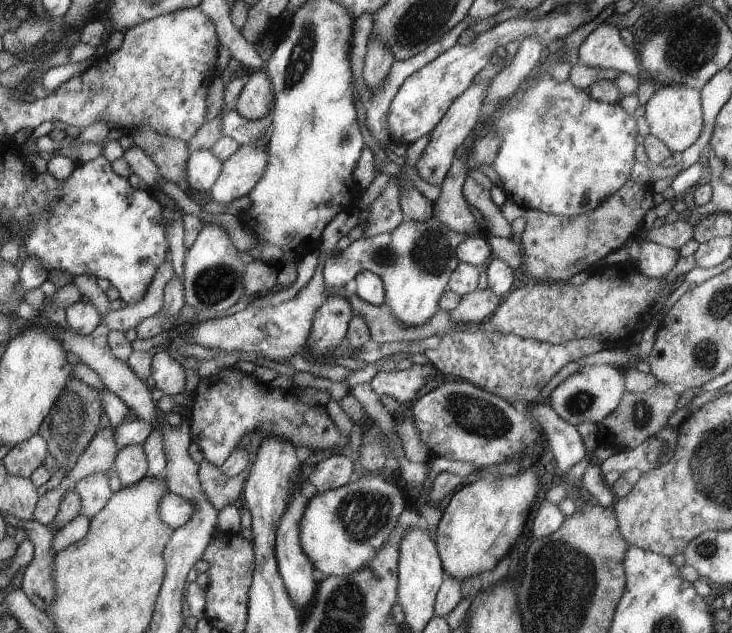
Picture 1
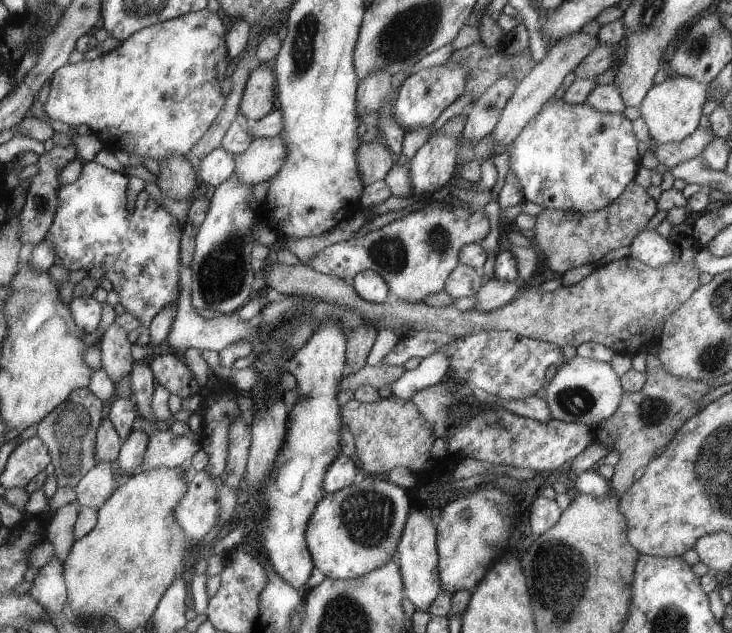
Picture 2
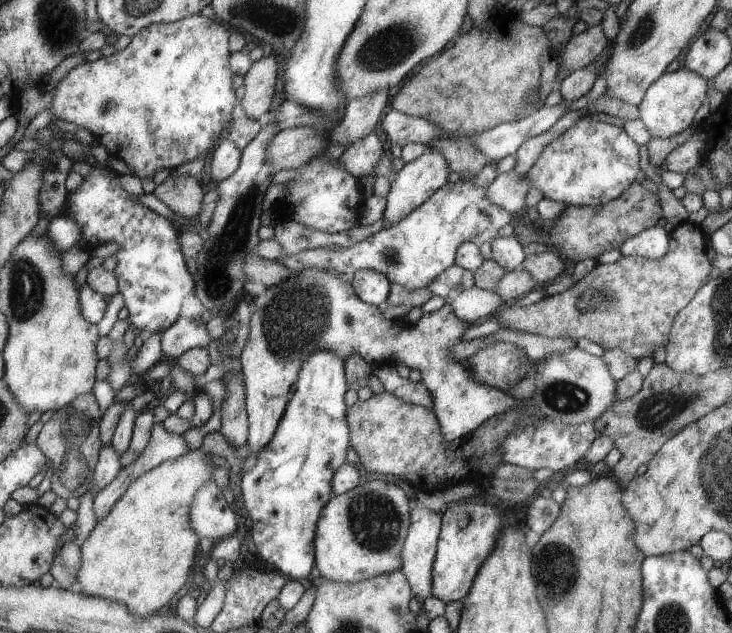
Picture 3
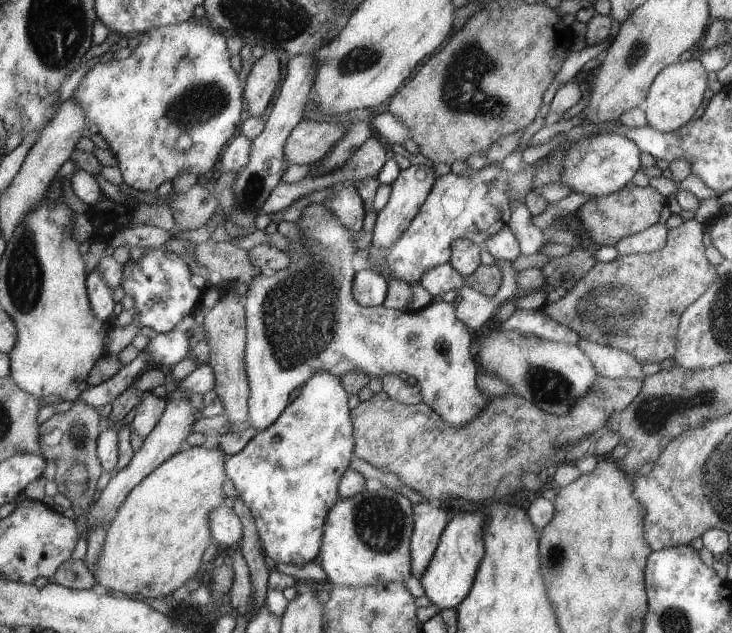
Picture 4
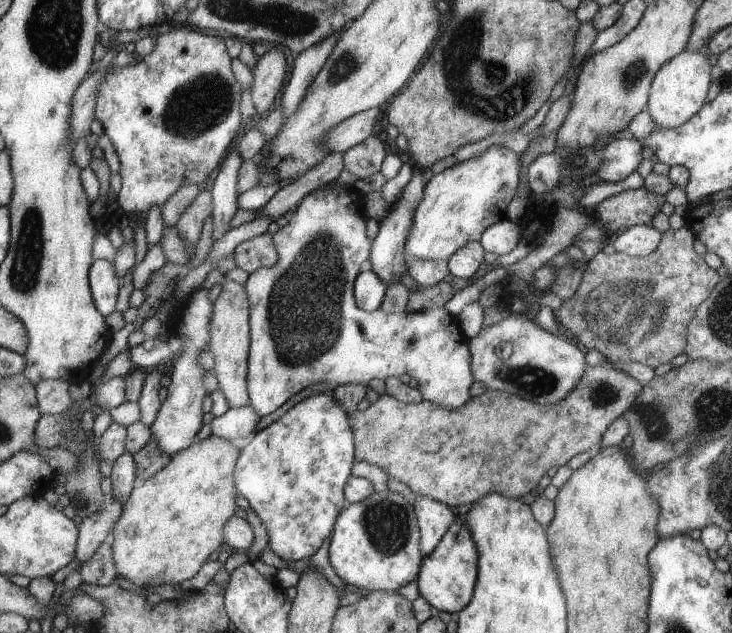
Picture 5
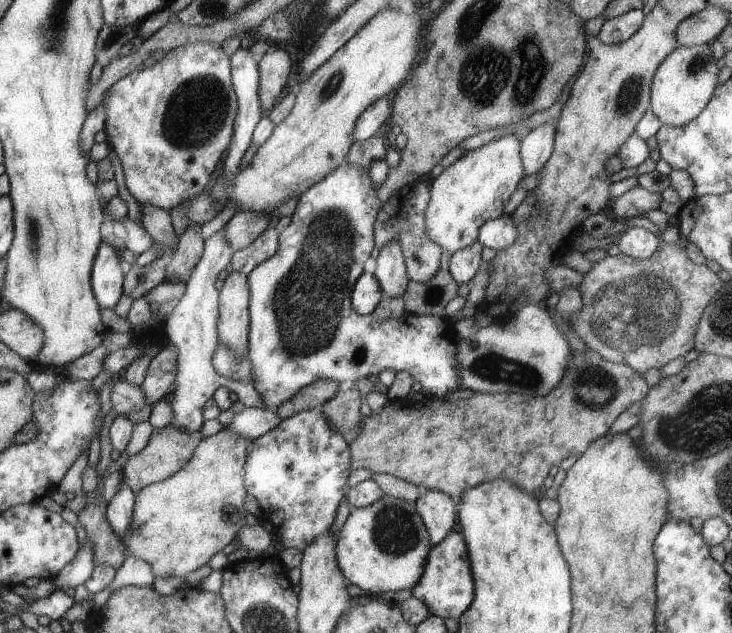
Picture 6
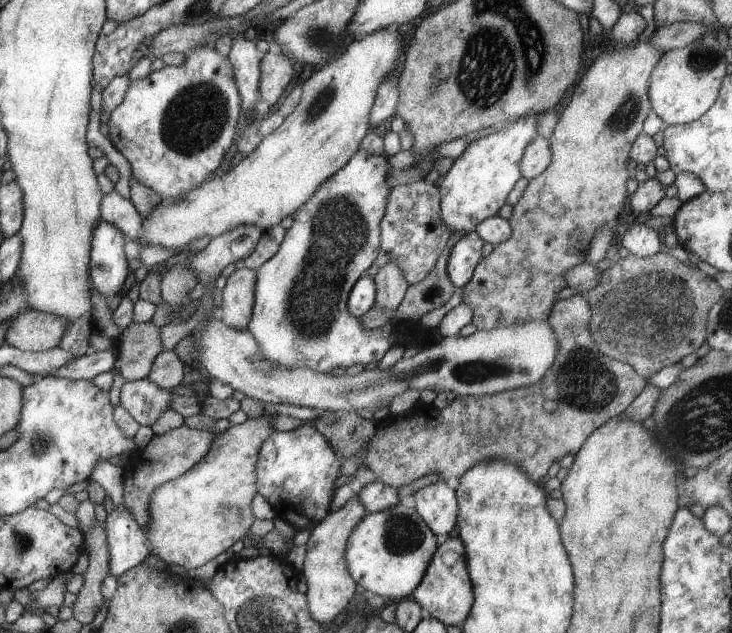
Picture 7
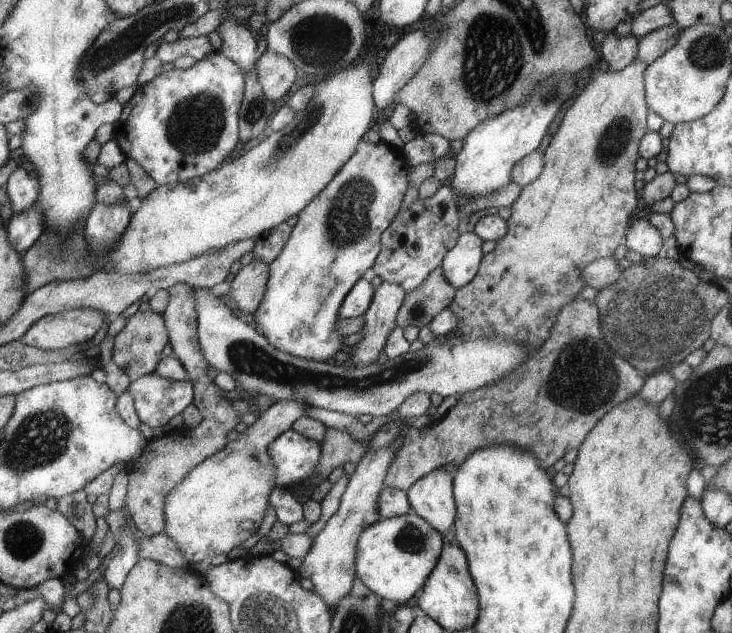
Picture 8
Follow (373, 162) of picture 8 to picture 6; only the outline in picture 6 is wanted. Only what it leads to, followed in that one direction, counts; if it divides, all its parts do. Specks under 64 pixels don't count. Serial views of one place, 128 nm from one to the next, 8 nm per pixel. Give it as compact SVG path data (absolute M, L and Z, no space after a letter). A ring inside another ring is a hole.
M346 162L340 168L334 170L333 173L330 173L324 181L317 182L306 193L302 193L291 214L291 223L280 230L278 252L247 274L249 282L249 351L247 355L255 378L253 386L270 410L278 410L284 402L292 398L304 386L308 386L308 384L315 380L320 380L320 378L330 378L330 380L340 383L343 380L354 380L356 382L360 378L367 378L370 374L381 373L384 369L394 369L396 372L408 371L413 380L420 384L420 392L426 397L446 399L448 394L462 387L457 382L457 368L453 365L453 356L457 353L459 336L456 334L454 324L449 318L446 316L439 317L438 315L418 316L405 312L400 318L378 321L371 314L364 316L353 309L354 286L360 280L362 272L364 272L364 262L372 256L372 250L377 247L377 244L374 244L374 229L382 206L379 196L376 196L374 178L371 177L369 172L369 168Z

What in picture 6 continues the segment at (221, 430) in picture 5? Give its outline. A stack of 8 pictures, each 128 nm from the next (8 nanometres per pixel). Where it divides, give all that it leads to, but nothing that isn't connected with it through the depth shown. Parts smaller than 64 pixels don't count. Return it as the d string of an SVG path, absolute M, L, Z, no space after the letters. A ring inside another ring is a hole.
M246 407L241 413L234 416L227 427L254 440L274 430L282 421L274 410Z

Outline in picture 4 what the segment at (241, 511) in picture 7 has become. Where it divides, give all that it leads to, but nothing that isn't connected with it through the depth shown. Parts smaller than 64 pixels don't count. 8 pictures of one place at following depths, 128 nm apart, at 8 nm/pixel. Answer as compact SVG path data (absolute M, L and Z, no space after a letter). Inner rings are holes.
M204 445L199 447L190 447L174 454L164 461L156 470L153 470L144 480L140 481L128 494L126 500L119 506L116 516L112 519L112 522L107 526L106 538L102 545L100 556L97 560L97 566L95 567L95 581L98 585L104 586L106 590L114 591L115 594L140 594L146 598L162 598L168 595L172 595L172 592L177 588L182 587L182 584L192 578L198 570L200 570L200 558L202 554L206 552L206 548L212 544L210 540L210 522L211 513L220 507L220 504L224 502L226 495L224 494L224 482L228 479L226 472L226 462L230 456L223 452L220 447L205 447Z

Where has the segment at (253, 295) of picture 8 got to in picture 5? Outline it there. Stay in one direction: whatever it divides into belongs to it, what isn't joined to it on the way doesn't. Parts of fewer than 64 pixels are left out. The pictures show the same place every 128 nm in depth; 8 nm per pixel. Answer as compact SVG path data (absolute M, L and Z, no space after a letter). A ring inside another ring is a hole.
M226 278L222 291L213 302L210 323L209 350L215 356L215 365L211 373L219 382L219 389L224 393L229 405L240 408L249 404L247 389L247 358L249 355L249 300L242 283Z

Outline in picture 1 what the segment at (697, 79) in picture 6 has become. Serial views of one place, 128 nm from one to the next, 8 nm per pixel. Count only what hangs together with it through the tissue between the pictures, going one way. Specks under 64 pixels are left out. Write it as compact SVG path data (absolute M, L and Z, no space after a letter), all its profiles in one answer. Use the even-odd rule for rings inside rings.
M658 85L645 105L644 118L648 121L650 135L664 142L675 156L698 140L704 124L701 91L697 88L686 85Z

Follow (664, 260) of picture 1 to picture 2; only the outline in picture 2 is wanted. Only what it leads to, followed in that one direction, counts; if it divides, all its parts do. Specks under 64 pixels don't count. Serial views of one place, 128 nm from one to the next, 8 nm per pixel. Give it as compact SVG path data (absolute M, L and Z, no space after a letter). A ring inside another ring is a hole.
M656 229L645 230L637 234L630 247L630 256L640 259L651 267L667 265L676 256L672 242L662 238Z

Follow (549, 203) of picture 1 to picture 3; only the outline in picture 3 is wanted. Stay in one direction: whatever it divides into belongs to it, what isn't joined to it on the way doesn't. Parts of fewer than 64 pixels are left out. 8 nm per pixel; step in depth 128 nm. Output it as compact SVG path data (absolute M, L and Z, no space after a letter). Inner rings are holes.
M578 120L544 148L526 176L531 187L541 190L544 198L567 206L596 206L620 197L636 180L638 172L638 144L624 128L596 120Z

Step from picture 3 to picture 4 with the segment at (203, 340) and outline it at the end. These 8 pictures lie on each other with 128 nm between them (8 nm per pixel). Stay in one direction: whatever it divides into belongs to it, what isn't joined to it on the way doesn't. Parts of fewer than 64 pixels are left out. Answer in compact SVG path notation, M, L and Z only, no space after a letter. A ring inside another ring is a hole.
M179 330L152 335L144 349L150 366L160 367L167 371L185 356L190 355L190 335L191 332L185 333Z

